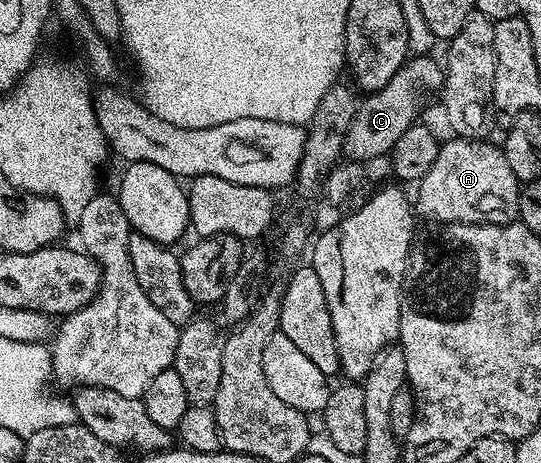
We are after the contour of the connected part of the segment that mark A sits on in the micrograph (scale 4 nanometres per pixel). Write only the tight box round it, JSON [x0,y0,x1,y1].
[415,138,522,225]

